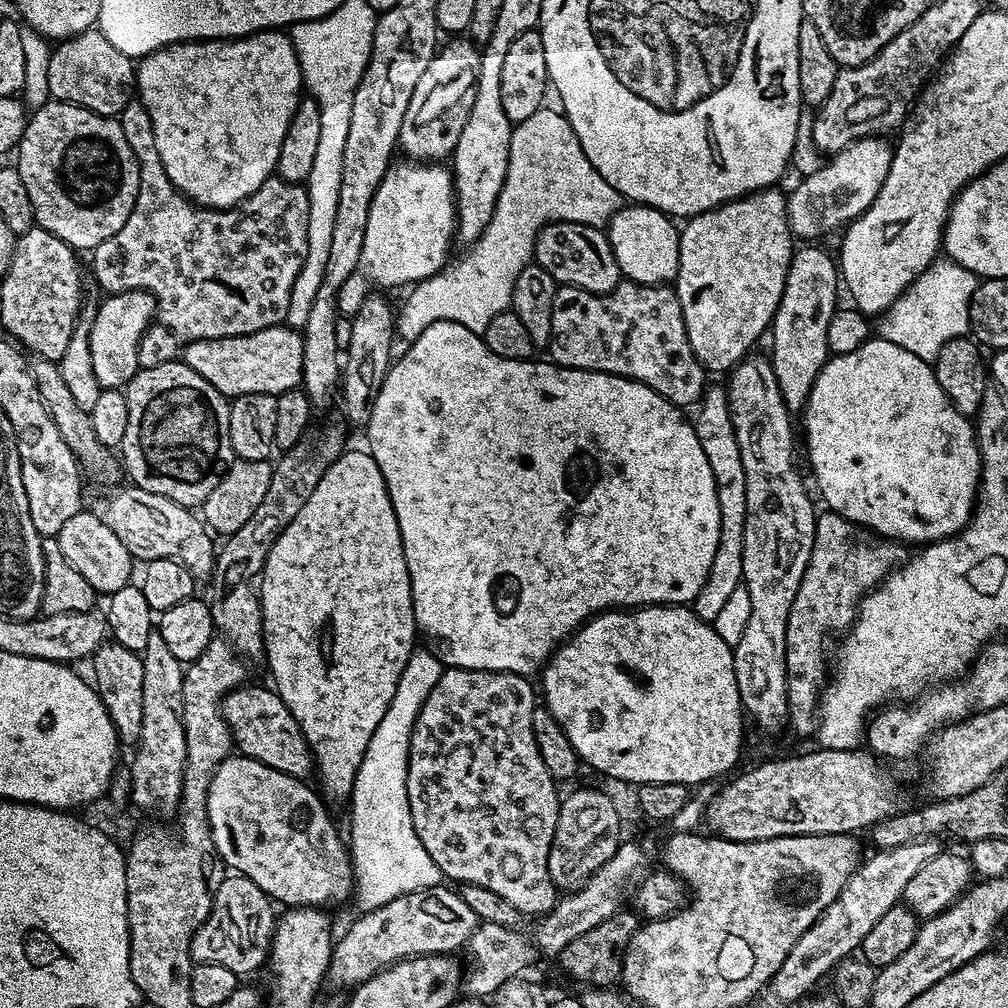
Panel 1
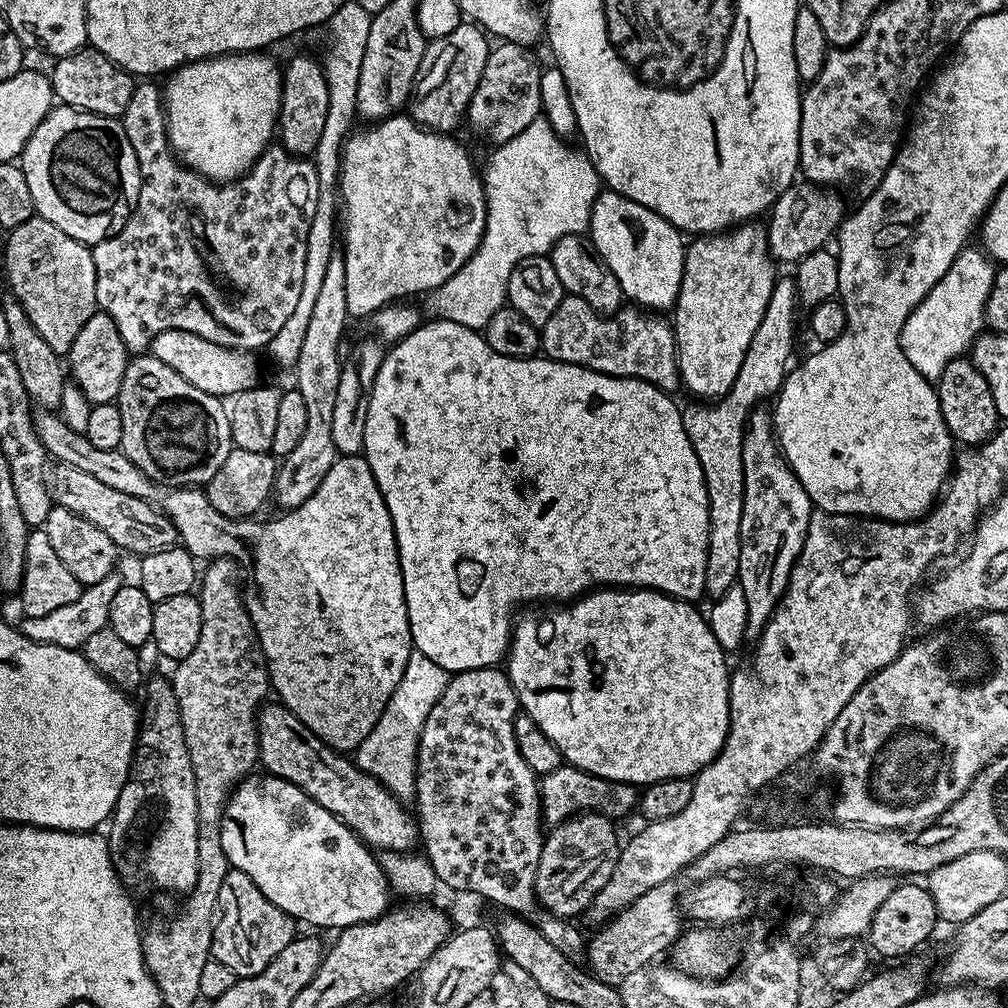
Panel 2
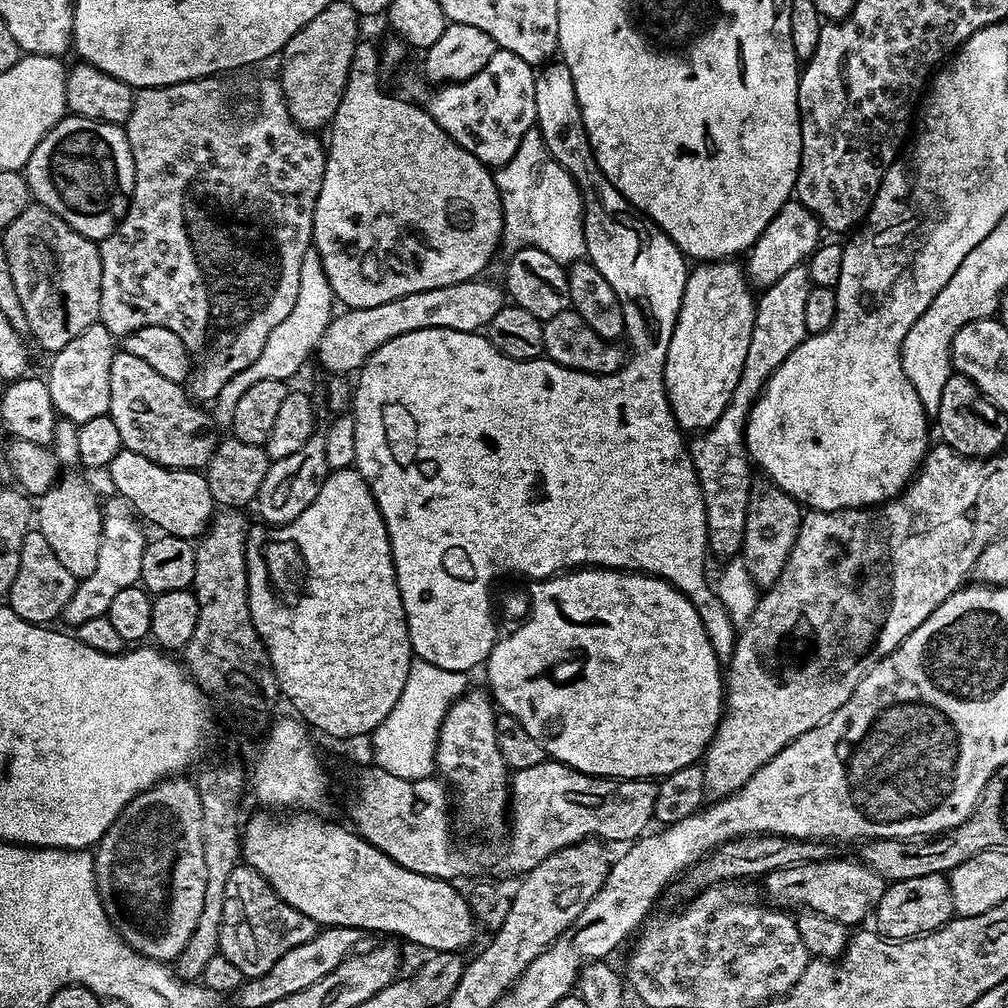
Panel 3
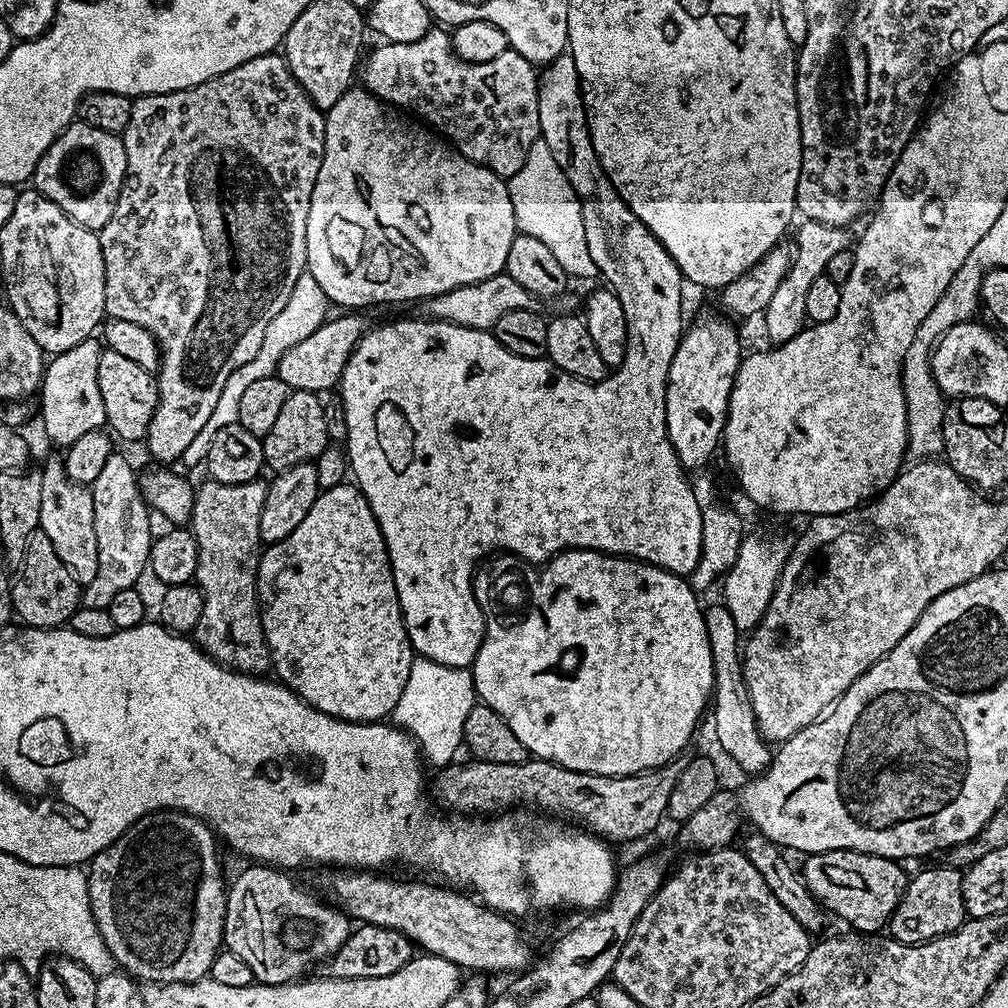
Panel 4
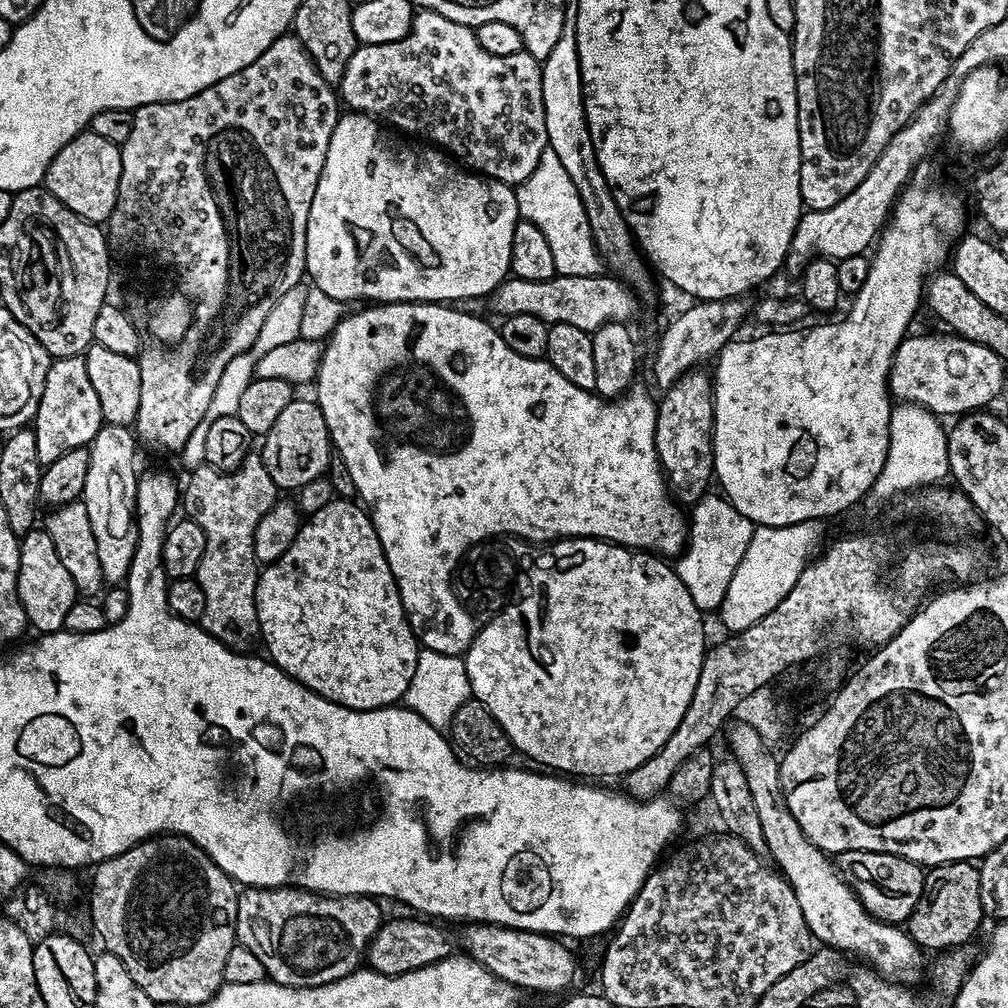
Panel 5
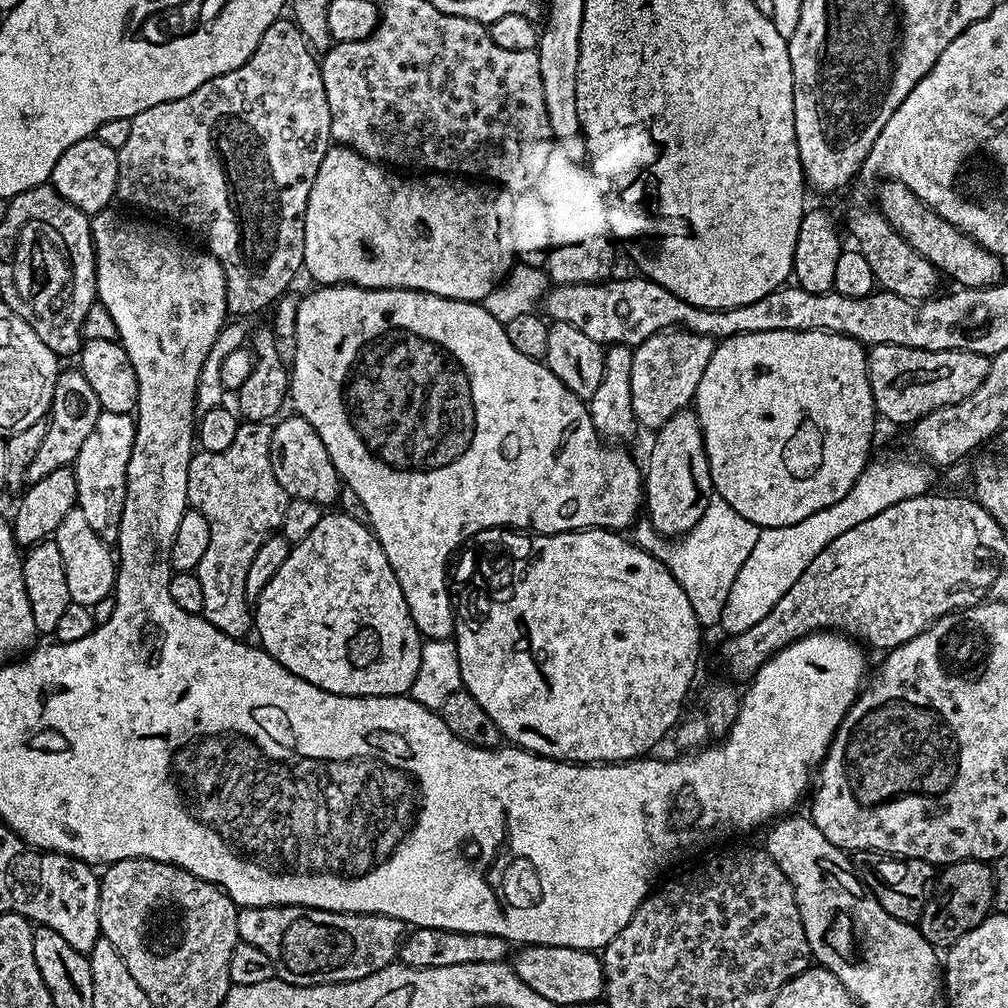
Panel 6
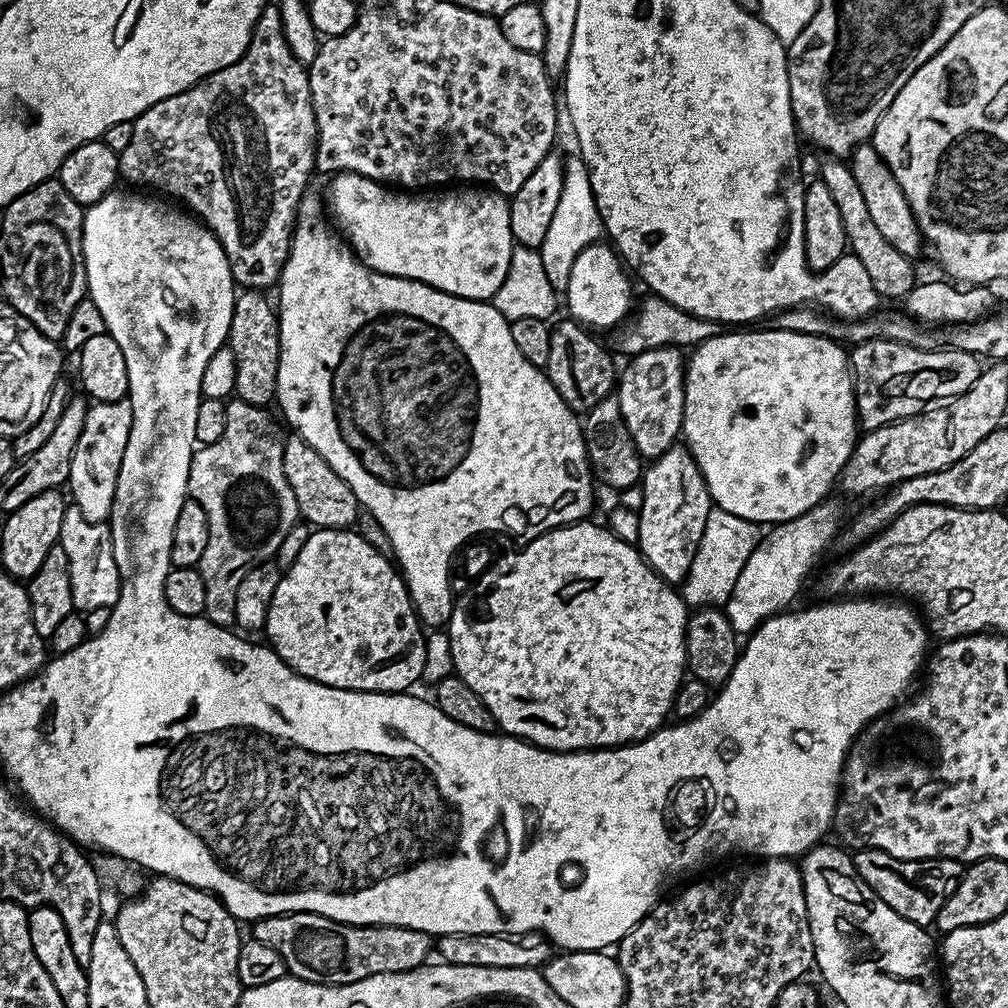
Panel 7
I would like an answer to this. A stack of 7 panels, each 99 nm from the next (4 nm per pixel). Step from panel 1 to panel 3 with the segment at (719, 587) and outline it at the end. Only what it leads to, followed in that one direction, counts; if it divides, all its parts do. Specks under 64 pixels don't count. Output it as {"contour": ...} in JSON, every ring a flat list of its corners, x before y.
{"contour":[[799,264,794,266,794,270,782,274,774,286,759,293,754,330,750,334,750,350,746,350,746,362,742,366,738,386,734,386,732,401,726,406,722,418,714,422,714,426,691,437,692,461,706,506,709,553,721,552,727,558,741,555,746,534,746,506,750,502,750,490,754,483,754,468,749,460,748,449,744,447,744,427,748,424,752,404,768,385,768,379,809,335,806,330,806,297,810,295,812,287,814,285,807,267]]}

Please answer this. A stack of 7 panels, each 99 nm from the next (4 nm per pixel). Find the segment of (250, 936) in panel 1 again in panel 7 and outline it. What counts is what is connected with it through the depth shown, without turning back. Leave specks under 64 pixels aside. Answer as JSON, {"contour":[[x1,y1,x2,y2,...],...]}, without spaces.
{"contour":[[313,912,267,916,251,925,251,939,278,950,285,969,299,980,315,984,353,984,374,974,420,968,433,955,434,940,427,932,381,924,343,924]]}

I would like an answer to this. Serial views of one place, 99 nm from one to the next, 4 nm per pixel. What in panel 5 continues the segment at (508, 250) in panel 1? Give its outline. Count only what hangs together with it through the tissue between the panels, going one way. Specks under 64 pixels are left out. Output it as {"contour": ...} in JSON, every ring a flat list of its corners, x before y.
{"contour":[[552,148,544,149,542,158,538,158,538,166,534,166,534,174,530,174,530,178,518,185,516,201,521,217,534,222,534,226,542,230,546,243,554,254,557,276,586,278,601,275,605,271,606,265,600,259,600,252,592,237,582,198,578,198,578,190,574,190,574,182,570,182,566,166,562,166,562,161]]}

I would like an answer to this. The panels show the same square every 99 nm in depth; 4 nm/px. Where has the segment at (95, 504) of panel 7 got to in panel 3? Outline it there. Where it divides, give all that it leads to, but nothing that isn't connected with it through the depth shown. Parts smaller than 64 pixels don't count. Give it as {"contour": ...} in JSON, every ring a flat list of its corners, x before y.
{"contour":[[120,502,115,503,106,508,107,515,103,517,104,537,102,538,102,546,98,550,98,566,94,570,94,574,83,577,77,583,70,602,66,602,64,607,62,620,72,624,71,626,78,626,82,622,90,622,92,618,105,615,110,601,121,590,133,587,139,581,146,535,144,536,139,526,135,524,137,521,129,515,125,505]]}

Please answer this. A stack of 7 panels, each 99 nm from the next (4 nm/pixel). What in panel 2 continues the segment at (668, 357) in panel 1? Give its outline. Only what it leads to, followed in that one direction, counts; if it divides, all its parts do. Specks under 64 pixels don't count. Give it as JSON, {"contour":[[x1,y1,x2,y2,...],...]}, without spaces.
{"contour":[[565,295,558,310,550,314,550,322,546,322,543,326,540,347,547,359,561,360,570,365,577,364,607,376,631,376,672,394,675,393,675,388,679,389,682,384,680,368,676,365,676,329,660,316,663,315,645,314,636,306,624,306,612,315,604,315,595,312,590,303,583,301,582,298]]}

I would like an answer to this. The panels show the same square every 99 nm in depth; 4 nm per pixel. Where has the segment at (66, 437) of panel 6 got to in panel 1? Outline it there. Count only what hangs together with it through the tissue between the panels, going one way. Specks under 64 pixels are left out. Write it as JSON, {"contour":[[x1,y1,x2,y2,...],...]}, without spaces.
{"contour":[[143,288,121,290,105,295,105,300,98,304,96,317,90,321,88,337,90,338,90,358,94,365,94,378,98,378,101,389,123,389,134,378,134,374,140,371,138,362,138,346,146,334,146,330,156,319,156,299,152,293]]}

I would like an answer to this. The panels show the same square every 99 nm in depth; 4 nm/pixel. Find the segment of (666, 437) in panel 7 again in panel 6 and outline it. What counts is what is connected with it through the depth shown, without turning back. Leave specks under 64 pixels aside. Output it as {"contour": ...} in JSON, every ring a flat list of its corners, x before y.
{"contour":[[670,328,659,332,646,342,632,348,630,394,631,408,634,410,637,423,644,429,654,432,674,416,687,409,696,397,698,383,710,358,714,354,717,341,710,336,694,334,685,328]]}

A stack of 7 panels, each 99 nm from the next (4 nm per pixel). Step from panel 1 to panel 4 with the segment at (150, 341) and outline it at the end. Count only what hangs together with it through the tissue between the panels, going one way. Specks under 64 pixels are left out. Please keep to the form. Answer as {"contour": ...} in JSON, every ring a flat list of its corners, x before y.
{"contour":[[267,52,265,56,250,58,250,62,242,62,242,66,234,66,234,70,226,70,226,74,218,74,214,78,210,78,193,88,174,90,166,94,154,94,153,96,138,96,133,99,130,126,126,126,126,130,122,133,124,149,126,150,124,185,120,191,118,206,114,206,114,214,110,214,110,222,106,222,106,226,98,229,98,235,100,245,102,246,102,262,106,266,105,313,113,320,138,322,138,326,146,326,146,330,150,330,150,334,154,334,156,343,160,346,160,366,158,375,156,376,156,388,160,391,160,400,156,403,156,409,150,418,150,426,142,444,143,447,148,447,148,452,154,459,160,460,156,462,159,462,161,465,172,466,172,463,188,447,193,447,196,444,198,430,202,430,202,426,206,426,206,422,210,418,210,413,214,410,214,405,218,403,218,394,222,394,222,386,226,386,226,378,230,378,230,374,234,374,234,370,246,366,252,361,254,354,258,354,258,349,262,347,262,338,266,338,266,326,270,326,271,320,280,313,282,306,286,306,286,302,290,302,290,290,294,290,294,282,298,282,298,278,306,271,306,265,308,263,308,255,306,254,306,218,310,214,310,198,314,194,314,182,318,182,318,170,322,170,324,143,326,142,326,122,324,118,325,113,321,112,318,106,314,106,314,102,306,94,306,90,302,90,302,86,294,78,292,71,288,69,288,64,284,61,283,55,277,54,276,52]]}

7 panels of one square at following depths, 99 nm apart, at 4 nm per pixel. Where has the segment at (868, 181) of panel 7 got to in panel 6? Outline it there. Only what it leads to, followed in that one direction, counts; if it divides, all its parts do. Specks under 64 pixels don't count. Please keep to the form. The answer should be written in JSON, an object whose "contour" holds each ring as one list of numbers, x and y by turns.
{"contour":[[884,180,881,185,876,192,875,203,886,222,894,226,894,230,902,234,905,242,918,250,918,254,922,254,922,258,930,261,947,279,949,276,950,279,957,280,955,283,962,288,986,288,1000,283,1005,275,1005,261,1001,257,983,248,977,240,971,240,964,232,950,226,946,218,939,216,929,204,922,203,902,182]]}

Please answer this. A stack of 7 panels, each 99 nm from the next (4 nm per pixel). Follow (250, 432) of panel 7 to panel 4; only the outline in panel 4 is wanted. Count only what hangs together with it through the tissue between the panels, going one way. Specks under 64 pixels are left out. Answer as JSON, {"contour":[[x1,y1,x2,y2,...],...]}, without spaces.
{"contour":[[211,478,205,481,201,488,195,489,190,521,190,531,198,546,198,566,194,583,200,589,204,599,202,618,198,618,194,643,196,647,222,665,238,672,246,672,250,676,263,677,267,673,264,671,272,668,272,657,268,651,264,623,260,620,262,600,256,595,256,575,260,569,262,555,260,523,268,484,260,478,241,484,223,484]]}

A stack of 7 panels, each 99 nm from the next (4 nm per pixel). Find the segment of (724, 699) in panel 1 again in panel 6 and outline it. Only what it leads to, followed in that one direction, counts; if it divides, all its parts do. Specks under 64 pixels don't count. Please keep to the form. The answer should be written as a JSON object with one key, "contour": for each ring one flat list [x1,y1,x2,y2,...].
{"contour":[[582,528,578,532,554,532,551,535,552,544,544,548,540,564,536,564,536,568,528,572,528,580,520,584,520,592,516,592,515,598,491,605,487,609,488,616,486,612,480,620,480,628,467,628,457,623,454,639,463,691,470,693,478,706,482,706,482,710,486,710,486,714,494,718,505,741,526,752,535,752,538,756,548,756,552,760,566,760,570,764,618,764,647,757,651,753,648,751,672,727,672,731,677,727,685,711,684,699,687,698,688,691,692,688,692,679,696,676,702,626,694,614,694,609,690,607,690,598,686,598,686,590,678,586,674,574,670,574,663,562,641,550,636,543,627,539,624,541,619,531]]}

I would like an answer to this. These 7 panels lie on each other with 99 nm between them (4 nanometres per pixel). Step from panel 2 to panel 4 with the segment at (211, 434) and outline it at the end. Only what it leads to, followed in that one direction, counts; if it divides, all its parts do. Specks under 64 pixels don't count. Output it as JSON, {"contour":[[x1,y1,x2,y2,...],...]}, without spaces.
{"contour":[[105,347,98,358,98,390,102,390,102,406,106,406,107,427,124,440,143,441,160,400,156,376,138,366,138,362,130,362,130,358,118,354,118,350]]}

